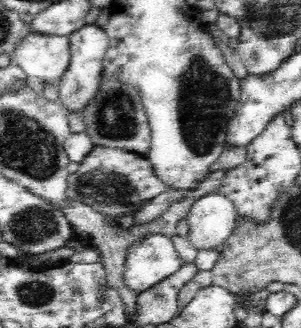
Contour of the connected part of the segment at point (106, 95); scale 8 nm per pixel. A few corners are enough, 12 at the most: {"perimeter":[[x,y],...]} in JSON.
{"perimeter":[[103,74],[82,108],[93,146],[147,156],[140,91]]}

